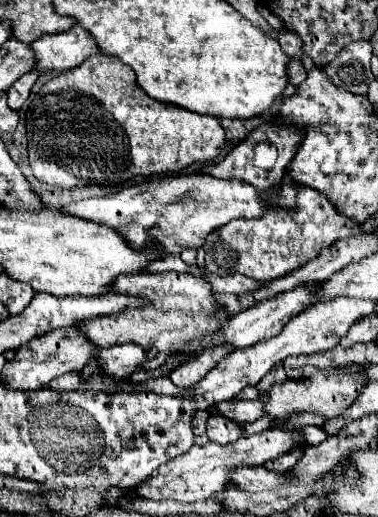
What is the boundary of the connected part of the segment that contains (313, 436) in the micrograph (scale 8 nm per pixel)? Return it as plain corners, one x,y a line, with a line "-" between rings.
304,426
302,436
304,436
306,444
320,444
320,442
324,442
328,438
328,434
318,426

